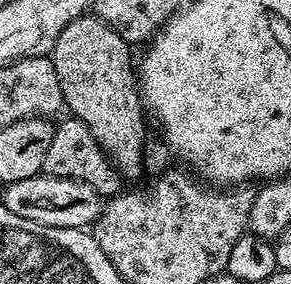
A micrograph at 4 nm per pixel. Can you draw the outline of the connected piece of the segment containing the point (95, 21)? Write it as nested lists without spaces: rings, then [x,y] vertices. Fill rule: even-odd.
[[[81,16],[62,28],[50,55],[58,84],[62,88],[67,113],[73,118],[81,118],[88,125],[94,140],[125,179],[136,178],[144,170],[144,118],[146,119],[146,111],[140,100],[134,58],[132,62],[132,54],[128,50],[131,50],[129,43],[118,32],[114,32],[112,26],[107,26],[95,16]]]

